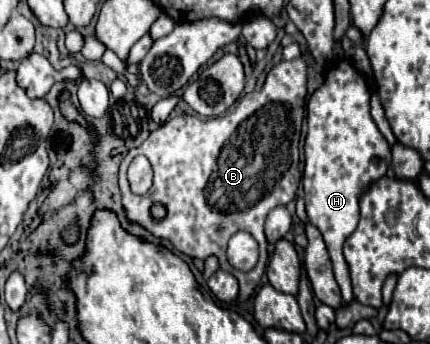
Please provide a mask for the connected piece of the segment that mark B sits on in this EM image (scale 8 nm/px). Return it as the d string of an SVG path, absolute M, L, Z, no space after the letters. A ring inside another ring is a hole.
M306 53L292 61L280 61L268 73L266 85L260 91L248 93L238 103L236 111L212 119L180 115L164 121L164 125L152 131L140 147L128 151L120 165L120 191L128 219L142 223L160 239L170 239L174 247L188 257L206 259L216 255L220 259L220 269L232 273L240 281L242 301L256 291L268 263L264 235L266 213L272 207L288 205L298 191L298 127L302 127L308 95L308 59L310 55ZM136 155L146 155L154 169L154 183L146 195L134 195L126 177L126 169ZM154 203L164 205L166 215L162 219L154 219L150 213ZM238 231L248 231L256 243L260 243L260 261L256 269L248 273L234 269L226 259L226 243Z

